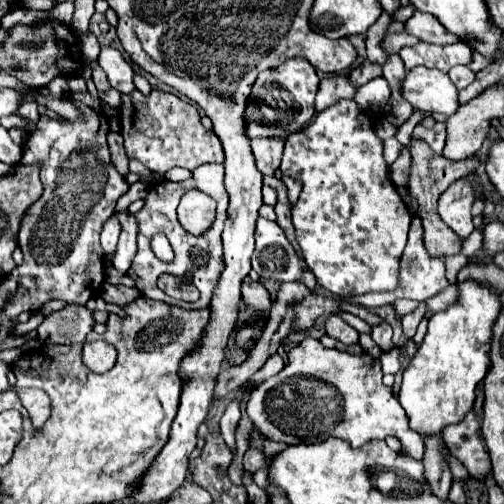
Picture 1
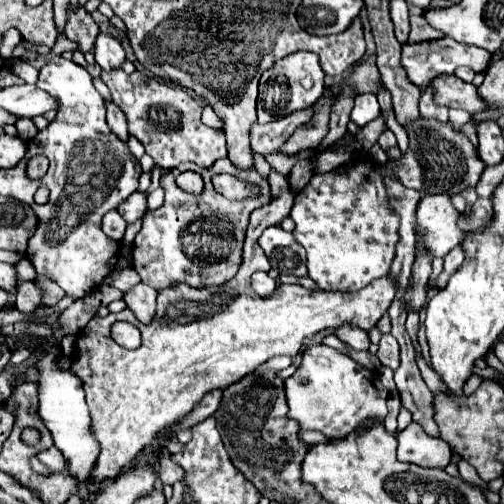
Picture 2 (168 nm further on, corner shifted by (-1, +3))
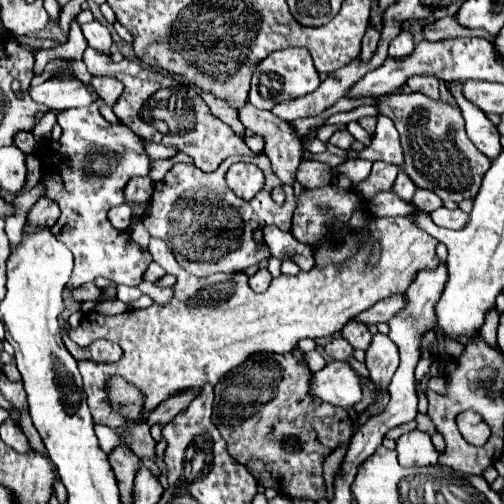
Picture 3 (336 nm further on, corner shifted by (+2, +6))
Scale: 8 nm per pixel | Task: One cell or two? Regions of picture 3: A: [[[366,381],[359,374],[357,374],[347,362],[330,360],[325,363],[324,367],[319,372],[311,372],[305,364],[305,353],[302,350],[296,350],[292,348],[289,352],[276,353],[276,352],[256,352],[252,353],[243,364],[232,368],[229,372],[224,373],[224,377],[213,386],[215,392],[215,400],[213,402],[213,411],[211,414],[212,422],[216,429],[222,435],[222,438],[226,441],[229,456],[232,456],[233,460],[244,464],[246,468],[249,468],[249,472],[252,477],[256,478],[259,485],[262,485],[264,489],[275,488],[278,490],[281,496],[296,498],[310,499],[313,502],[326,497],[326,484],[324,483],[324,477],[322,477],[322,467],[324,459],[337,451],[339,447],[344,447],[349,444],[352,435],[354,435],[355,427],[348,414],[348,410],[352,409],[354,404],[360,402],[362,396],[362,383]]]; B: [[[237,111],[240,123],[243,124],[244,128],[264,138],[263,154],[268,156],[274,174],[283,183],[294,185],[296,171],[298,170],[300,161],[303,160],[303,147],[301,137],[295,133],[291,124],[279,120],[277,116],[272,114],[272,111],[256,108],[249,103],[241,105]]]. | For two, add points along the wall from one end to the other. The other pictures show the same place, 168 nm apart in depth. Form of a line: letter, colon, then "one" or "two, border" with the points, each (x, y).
A: two, border (312, 372), (310, 393), (324, 402), (329, 402), (347, 410)
B: one

